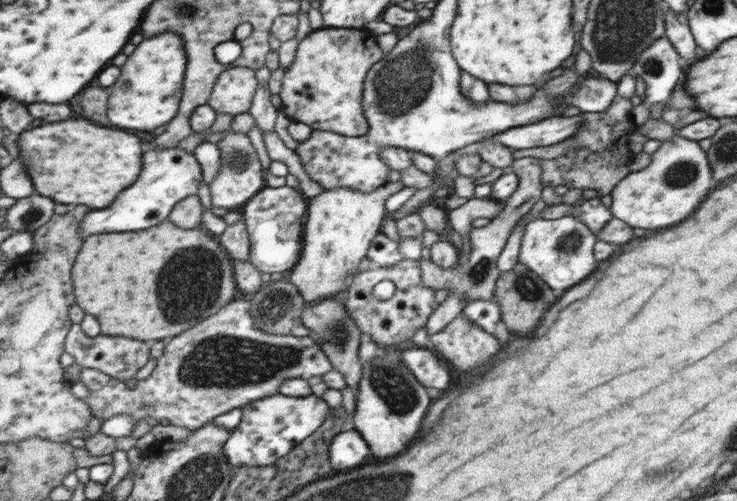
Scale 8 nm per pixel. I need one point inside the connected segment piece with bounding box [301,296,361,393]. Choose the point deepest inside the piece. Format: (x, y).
(335, 333)

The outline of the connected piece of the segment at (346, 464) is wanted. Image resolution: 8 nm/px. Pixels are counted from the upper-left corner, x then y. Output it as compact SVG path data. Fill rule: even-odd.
M354 429L339 432L328 447L328 458L333 470L345 472L365 464L371 458L371 452L359 432Z

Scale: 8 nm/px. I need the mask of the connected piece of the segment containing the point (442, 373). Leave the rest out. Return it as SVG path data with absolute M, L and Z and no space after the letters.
M410 345L403 348L399 356L401 356L403 366L407 366L407 370L411 370L411 374L423 386L435 388L435 390L447 388L449 370L443 366L443 362L437 356L427 352L427 349Z

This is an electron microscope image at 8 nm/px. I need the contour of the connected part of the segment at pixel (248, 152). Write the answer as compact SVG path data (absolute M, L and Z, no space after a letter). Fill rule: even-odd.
M231 129L229 131L230 133L217 142L221 168L213 178L213 182L209 182L208 185L211 206L226 209L246 204L263 187L267 187L267 166L263 166L263 158L259 158L259 150L255 150L255 142L251 142L247 133L241 134Z

